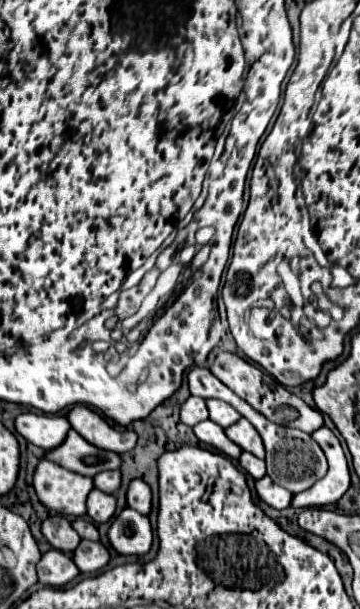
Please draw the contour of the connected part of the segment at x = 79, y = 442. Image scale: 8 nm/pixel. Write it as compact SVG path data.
M70 429L66 441L58 449L48 451L46 457L54 457L62 467L90 477L108 469L120 469L122 465L120 453L94 447L82 435L74 433L74 429Z

